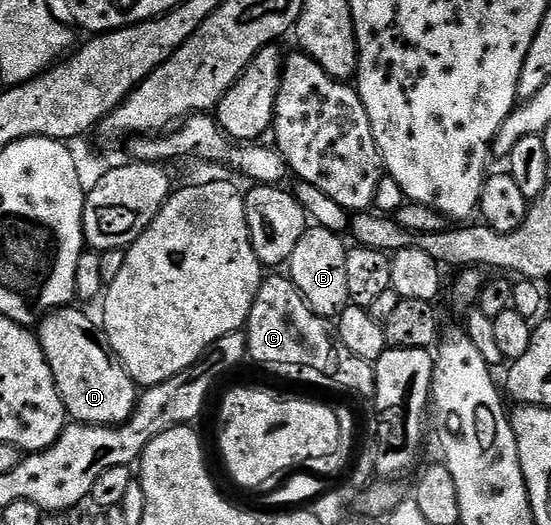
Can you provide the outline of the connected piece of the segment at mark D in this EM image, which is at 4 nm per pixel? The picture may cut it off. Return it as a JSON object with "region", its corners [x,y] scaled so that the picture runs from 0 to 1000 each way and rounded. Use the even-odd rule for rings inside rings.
{"region":[[[94,590],[71,615],[71,650],[100,716],[118,787],[134,806],[218,811],[249,775],[252,737],[198,659],[198,642],[147,590]]]}

